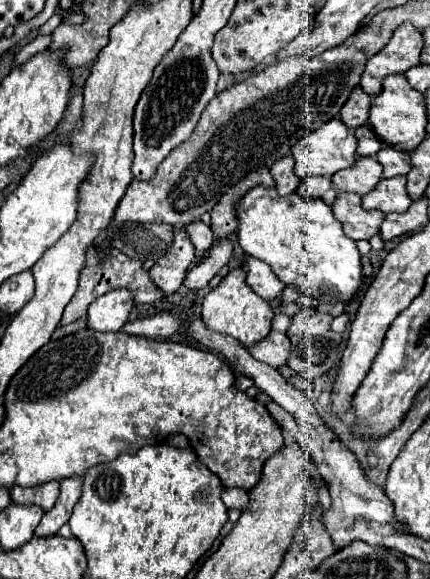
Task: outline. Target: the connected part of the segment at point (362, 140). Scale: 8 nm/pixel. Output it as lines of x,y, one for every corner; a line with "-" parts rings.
358,128
356,138
358,138
358,150
356,150
358,156
374,156
382,148
382,142
376,138
376,134
370,132
370,128
364,130

